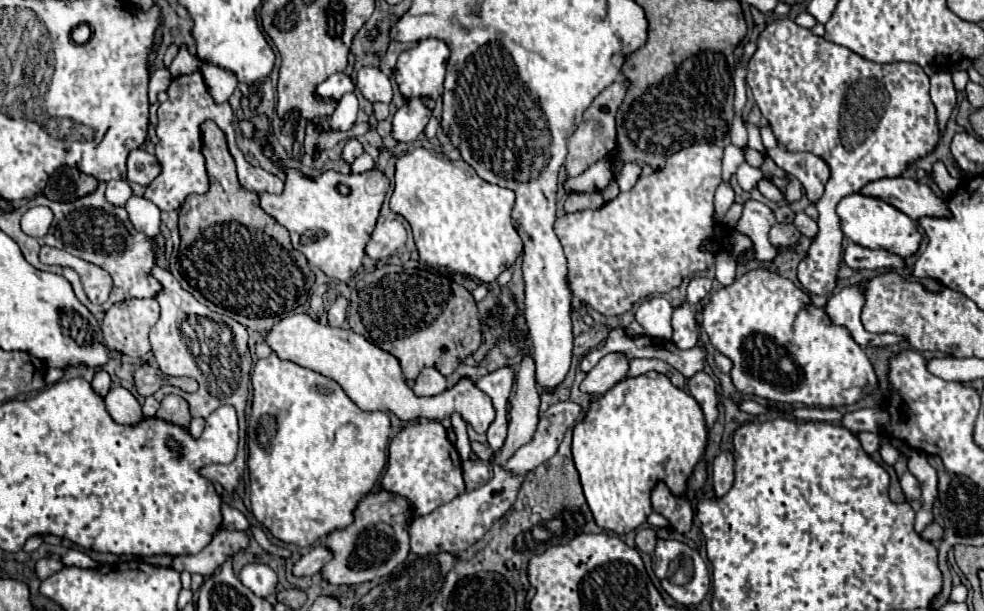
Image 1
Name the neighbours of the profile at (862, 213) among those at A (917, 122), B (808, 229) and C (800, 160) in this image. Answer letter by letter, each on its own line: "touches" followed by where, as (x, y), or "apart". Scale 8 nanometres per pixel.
A: touches (839, 216)
B: apart
C: apart

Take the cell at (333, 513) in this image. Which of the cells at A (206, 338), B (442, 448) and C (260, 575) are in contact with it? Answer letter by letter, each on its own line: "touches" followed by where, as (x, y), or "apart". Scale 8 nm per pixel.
A: touches (246, 441)
B: touches (386, 460)
C: apart

